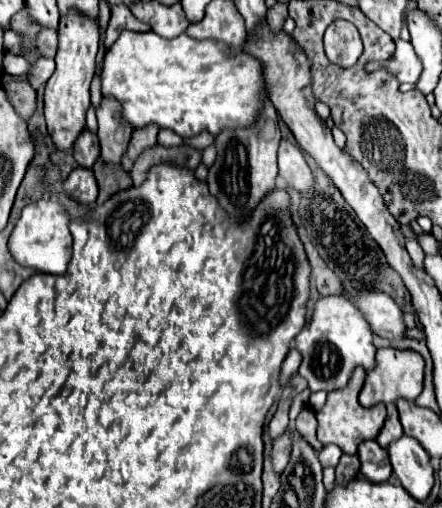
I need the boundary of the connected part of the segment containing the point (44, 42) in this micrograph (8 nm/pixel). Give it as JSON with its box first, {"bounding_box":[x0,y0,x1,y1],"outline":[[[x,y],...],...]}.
{"bounding_box":[36,28,58,58],"outline":[[[42,28],[42,32],[38,34],[38,40],[36,40],[36,46],[38,46],[38,54],[42,58],[54,58],[56,48],[58,48],[58,30]]]}

